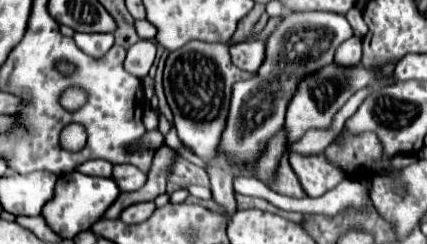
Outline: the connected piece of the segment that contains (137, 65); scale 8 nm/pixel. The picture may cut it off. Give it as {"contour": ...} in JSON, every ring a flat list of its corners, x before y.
{"contour":[[142,39,128,49,126,71,144,79,152,67,152,63,154,63,154,57,156,57,156,43]]}

